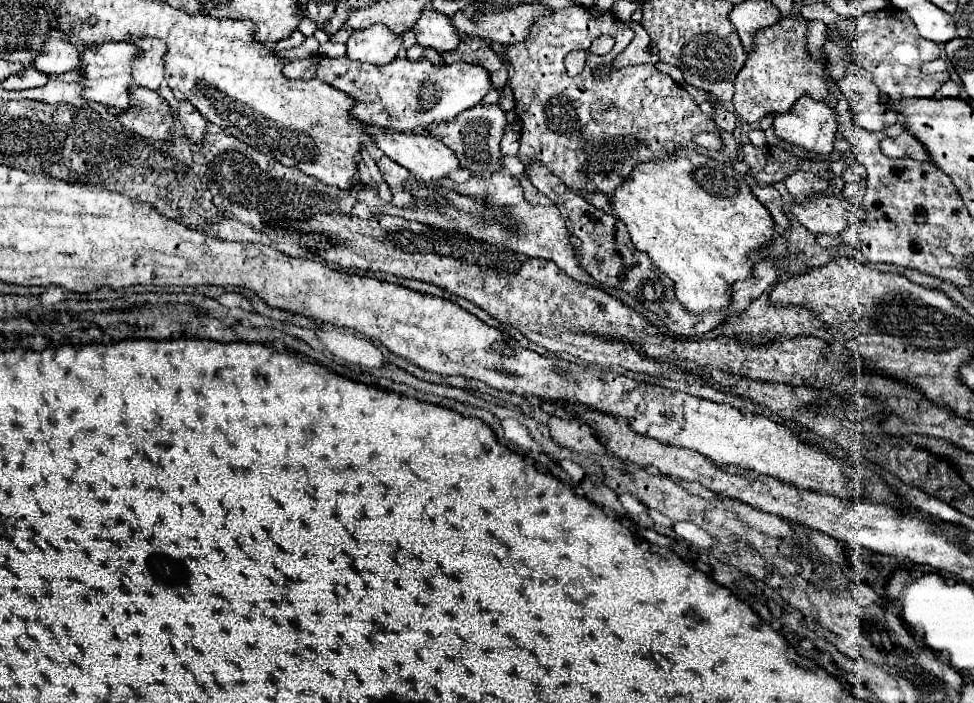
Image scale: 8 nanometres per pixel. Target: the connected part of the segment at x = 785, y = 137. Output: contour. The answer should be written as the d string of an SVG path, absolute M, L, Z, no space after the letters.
M805 95L805 97L801 97L793 105L793 111L791 113L783 113L783 115L777 115L775 117L773 131L775 131L777 139L781 139L781 141L785 141L789 145L801 147L801 149L805 149L809 153L829 155L833 151L833 145L835 145L837 115L835 115L835 111L827 103L819 103L819 101L807 99L807 95Z

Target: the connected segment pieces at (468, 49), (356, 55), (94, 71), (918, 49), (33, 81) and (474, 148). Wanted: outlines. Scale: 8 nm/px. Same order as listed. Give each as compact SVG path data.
M465 37L457 49L443 53L443 61L445 63L467 61L471 65L481 65L489 71L489 77L495 89L501 91L507 85L507 65L497 57L497 53L483 39Z
M373 25L367 31L351 31L347 41L347 57L363 63L383 65L397 57L401 45L401 35L395 35L383 25Z
M103 43L103 45L93 45L85 49L83 53L83 75L85 75L85 97L103 105L111 107L129 107L131 99L131 87L133 87L133 63L141 55L137 45L133 43Z
M813 3L813 5L805 5L801 9L801 15L805 19L823 21L829 29L837 29L837 33L839 33L839 39L827 39L827 43L821 47L821 53L827 63L827 75L833 81L839 81L845 77L845 55L849 55L849 53L855 55L859 65L875 77L877 87L891 101L901 101L907 95L933 97L939 91L939 87L949 79L947 71L937 73L937 75L921 73L923 63L939 59L939 45L923 39L917 33L913 19L909 19L909 15L905 15L905 11L887 7L877 13L867 13L857 19L847 19L847 17L837 15L825 3Z
M35 67L25 69L21 75L13 75L1 83L3 89L31 89L31 87L41 87L49 83L49 75L43 71L39 73Z
M475 105L469 111L463 111L453 123L445 123L445 125L437 125L437 127L429 127L429 131L433 133L433 137L441 139L447 143L447 147L451 147L453 151L457 151L457 159L461 159L461 165L465 169L469 169L475 175L487 175L493 173L501 167L503 157L499 153L499 141L505 133L505 113L495 107L495 105Z

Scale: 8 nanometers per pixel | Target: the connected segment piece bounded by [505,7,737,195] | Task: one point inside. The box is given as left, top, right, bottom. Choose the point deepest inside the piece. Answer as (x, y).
(591, 134)

